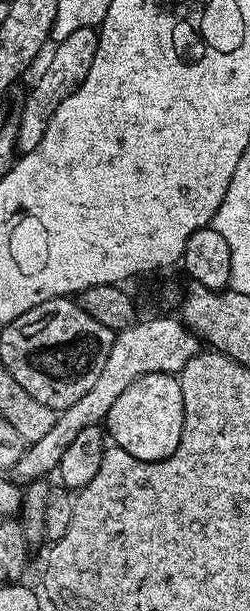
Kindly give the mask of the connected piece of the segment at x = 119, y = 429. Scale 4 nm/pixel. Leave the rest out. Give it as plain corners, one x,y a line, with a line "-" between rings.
155,372
143,375
118,396
104,423
109,439
139,461
162,461
177,449
185,418
185,399
179,377

